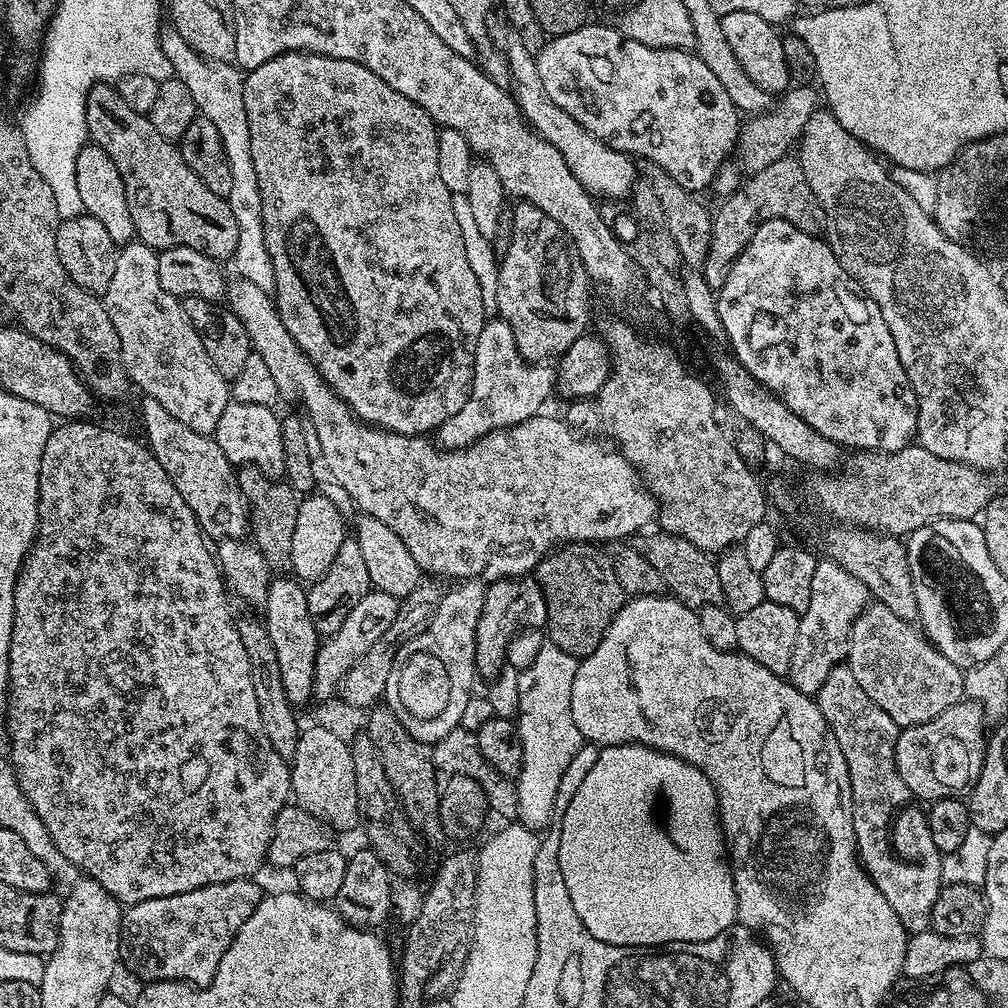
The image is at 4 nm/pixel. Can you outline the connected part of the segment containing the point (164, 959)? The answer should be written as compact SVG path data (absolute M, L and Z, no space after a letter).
M255 879L218 882L190 890L186 894L174 894L162 898L150 898L137 904L129 904L123 909L120 918L120 964L128 967L140 982L166 982L177 980L180 984L190 984L193 988L210 986L222 954L230 950L230 942L242 930L246 918L254 914L260 905L262 891Z

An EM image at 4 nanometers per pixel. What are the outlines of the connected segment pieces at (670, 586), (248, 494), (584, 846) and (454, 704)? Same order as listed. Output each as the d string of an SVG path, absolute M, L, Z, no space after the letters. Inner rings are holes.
M656 530L653 536L644 534L639 537L638 547L642 558L662 574L665 589L675 599L688 608L698 610L702 605L723 601L722 582L718 582L716 560L709 553L703 552L694 542L686 542L681 536L671 536L663 530Z
M241 465L237 469L241 497L249 515L250 536L269 567L286 566L290 561L291 542L298 516L299 499L287 481L279 480L252 465ZM253 536L253 537L252 537Z
M609 744L597 751L594 766L590 774L586 774L586 782L573 787L570 793L572 797L564 813L562 808L558 816L560 836L555 837L556 857L562 870L564 889L570 893L572 912L576 914L576 920L580 920L580 928L584 928L588 940L596 940L596 944L604 944L604 948L624 948L624 952L668 952L668 948L684 948L684 944L712 944L712 940L720 940L720 934L737 923L736 891L724 827L720 824L718 798L710 778L706 778L702 770L668 752L659 752L641 744Z
M461 580L440 597L438 610L432 616L430 626L418 638L410 638L396 651L394 666L390 666L390 678L386 678L386 690L383 703L406 726L406 730L415 740L424 744L436 745L450 730L460 727L462 710L466 710L466 702L473 695L472 676L476 671L476 631L478 618L482 618L482 602L485 585L480 580Z

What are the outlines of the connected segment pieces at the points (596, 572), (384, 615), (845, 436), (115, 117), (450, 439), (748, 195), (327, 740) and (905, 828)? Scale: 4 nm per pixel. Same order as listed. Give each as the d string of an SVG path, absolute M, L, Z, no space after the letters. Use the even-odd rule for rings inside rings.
M586 542L563 545L544 556L534 569L534 575L546 602L547 639L554 646L558 646L558 650L566 650L566 654L571 656L594 654L594 650L598 650L598 642L602 642L610 622L618 614L620 607L626 603L626 594L614 575L611 557L605 551L601 549L598 551L595 548L597 548L595 545ZM552 596L564 596L564 600L568 600L568 604L556 604L556 600L552 600Z
M369 590L362 602L358 602L358 606L350 610L346 622L342 622L336 633L327 637L316 649L316 673L312 679L312 691L317 697L321 696L322 699L328 700L331 696L337 695L340 683L343 682L350 666L354 666L354 662L358 662L360 657L370 650L370 646L374 646L374 642L378 642L378 638L386 634L399 609L399 599L377 590Z
M820 248L820 256L812 252L812 260L820 264L820 276L812 276L812 280L820 280L820 292L824 292L824 296L816 292L816 304L808 304L804 316L796 316L792 324L788 324L788 320L780 320L780 324L776 324L776 320L752 324L752 332L760 332L760 336L752 336L752 340L748 340L748 328L744 328L744 324L728 324L725 334L727 343L732 343L731 355L755 378L759 387L774 393L790 410L794 410L794 414L798 414L798 418L802 418L802 422L810 422L822 438L830 438L841 449L897 452L909 447L916 436L918 402L908 384L906 370L902 370L882 310L878 310L875 302L860 291L835 254Z
M95 84L86 98L86 126L91 143L106 150L114 166L118 166L118 174L122 174L122 186L126 186L126 202L130 202L130 218L134 218L139 243L153 250L190 246L190 250L198 250L215 260L231 261L238 246L238 222L234 222L234 214L230 214L227 199L214 194L214 190L210 190L210 186L206 186L206 182L186 166L179 147L162 138L145 113L130 110L112 84Z
M492 319L485 323L482 334L478 334L472 393L468 395L466 406L462 406L454 418L446 418L438 430L439 443L445 449L466 448L486 434L502 432L510 426L526 422L543 409L540 407L547 402L548 395L553 395L556 387L555 371L551 367L548 369L547 363L524 360L514 342L514 330L510 330L504 320Z
M788 154L771 162L765 169L751 173L723 203L720 209L715 209L708 257L702 265L704 277L712 286L721 283L728 268L754 238L755 231L768 220L785 220L810 236L823 237L828 231L826 214L818 198L814 198L814 190L810 190L806 174L802 174L799 159Z
M316 724L299 733L297 749L290 759L291 795L295 803L329 829L352 828L360 820L358 786L354 786L354 758L349 741L332 728Z
M846 666L830 670L830 678L826 678L826 682L817 690L814 699L846 758L852 825L856 834L858 856L863 863L864 871L872 877L876 889L883 894L886 902L890 902L894 914L898 914L898 922L902 922L906 931L910 934L927 932L932 923L934 902L938 902L938 894L945 883L944 856L938 850L938 846L934 846L925 809L908 808L908 800L911 801L913 795L906 782L902 782L896 769L896 740L902 729L894 722L894 718L890 718L890 714L886 714L886 710L870 702L866 690L858 686L854 674Z

